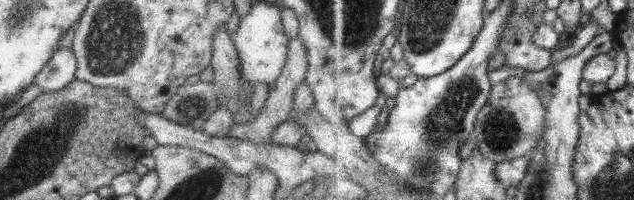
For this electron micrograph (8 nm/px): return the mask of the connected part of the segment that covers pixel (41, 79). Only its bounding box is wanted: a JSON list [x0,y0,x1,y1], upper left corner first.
[33,47,77,94]

